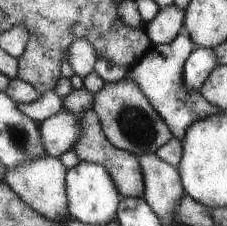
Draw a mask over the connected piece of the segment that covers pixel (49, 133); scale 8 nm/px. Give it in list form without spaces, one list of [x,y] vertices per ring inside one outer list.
[[[63,109],[39,124],[46,154],[60,158],[65,152],[73,150],[84,132],[81,118],[81,114]]]

